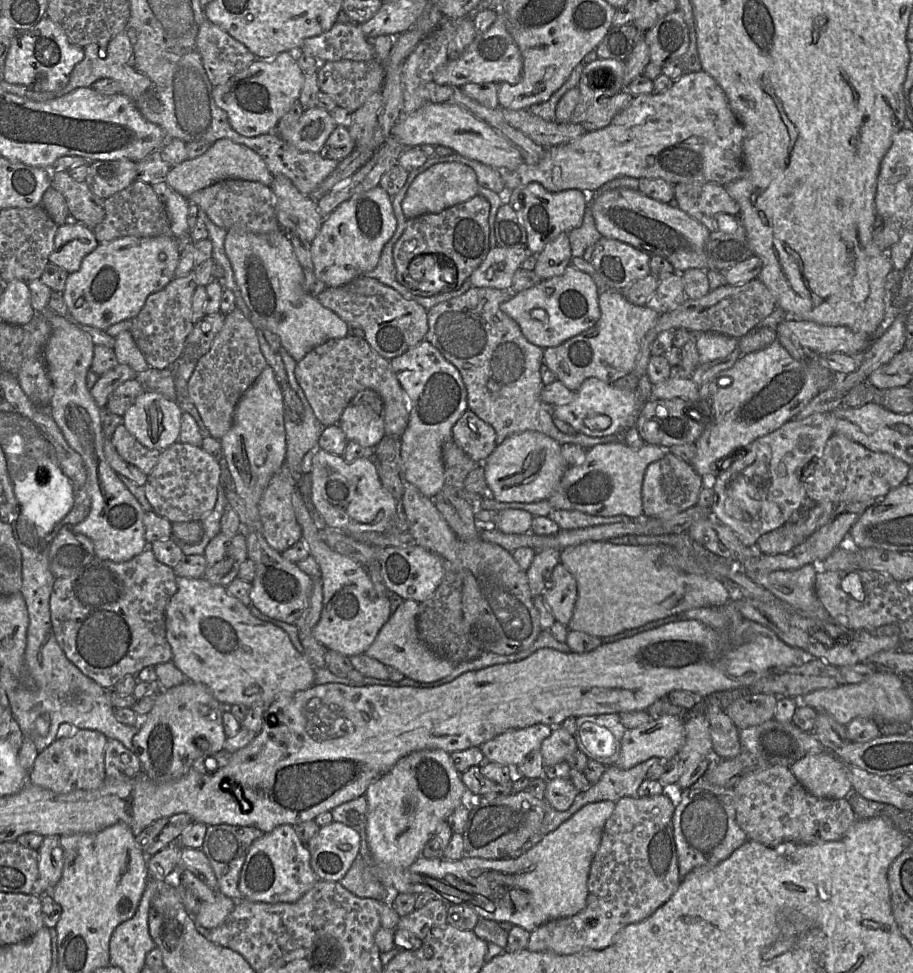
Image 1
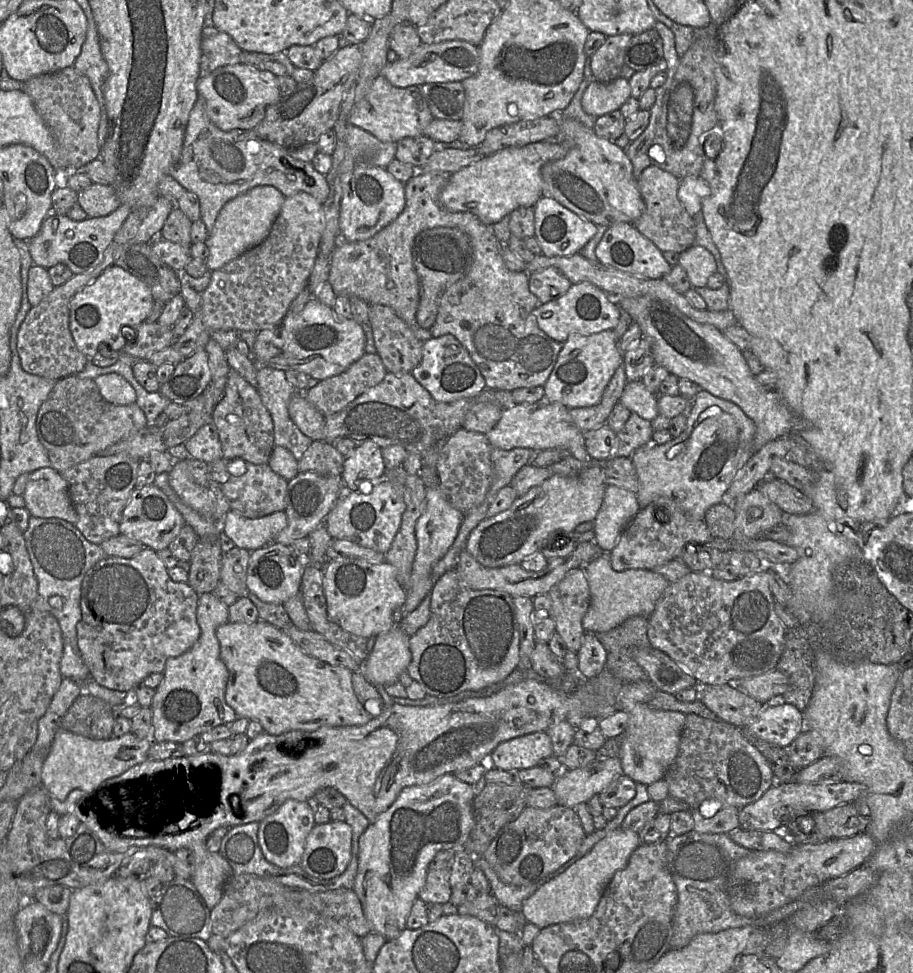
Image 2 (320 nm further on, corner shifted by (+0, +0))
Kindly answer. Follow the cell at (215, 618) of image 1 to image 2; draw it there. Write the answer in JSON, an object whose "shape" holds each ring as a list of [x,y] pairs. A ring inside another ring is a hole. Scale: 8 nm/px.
{"shape":[[[262,620],[249,624],[227,622],[219,626],[215,634],[220,645],[221,660],[228,670],[228,682],[225,690],[226,703],[235,711],[238,717],[246,717],[250,720],[257,720],[260,722],[264,732],[277,736],[294,730],[314,731],[325,726],[361,726],[368,723],[373,718],[365,711],[362,702],[357,698],[354,692],[352,685],[353,671],[343,666],[332,666],[306,654],[280,628]]]}

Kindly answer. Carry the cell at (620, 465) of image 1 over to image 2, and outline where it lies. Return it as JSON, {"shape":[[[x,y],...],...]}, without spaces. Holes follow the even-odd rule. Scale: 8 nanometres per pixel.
{"shape":[[[597,466],[575,476],[553,474],[541,485],[518,497],[508,510],[480,522],[470,533],[466,550],[486,567],[520,564],[525,557],[540,551],[552,534],[573,532],[577,525],[595,521],[606,487],[604,469]]]}

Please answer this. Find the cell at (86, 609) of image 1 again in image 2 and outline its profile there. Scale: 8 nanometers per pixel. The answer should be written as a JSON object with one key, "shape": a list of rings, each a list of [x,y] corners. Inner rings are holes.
{"shape":[[[144,548],[132,558],[106,557],[97,562],[84,576],[81,584],[81,619],[77,624],[77,647],[79,653],[90,672],[90,679],[101,686],[112,690],[132,693],[142,681],[152,673],[163,673],[167,659],[180,656],[188,651],[198,640],[200,628],[196,620],[196,611],[199,595],[187,584],[171,580],[168,569],[158,558],[157,552],[150,548]]]}

